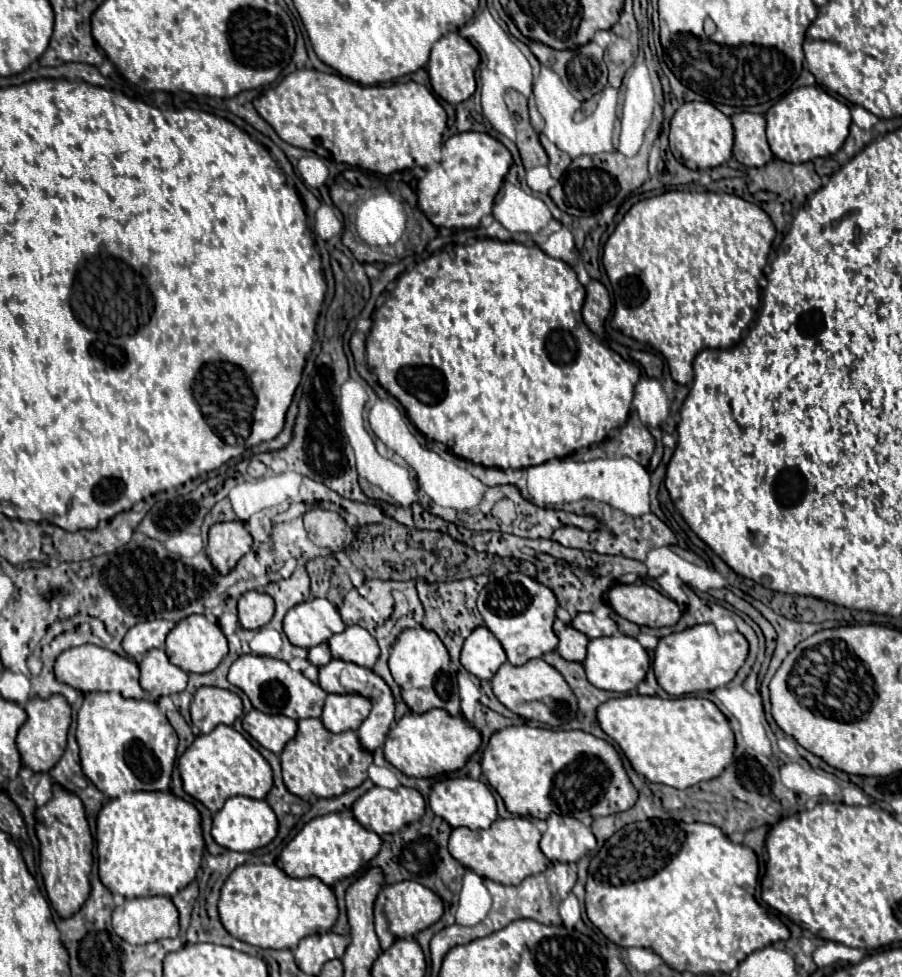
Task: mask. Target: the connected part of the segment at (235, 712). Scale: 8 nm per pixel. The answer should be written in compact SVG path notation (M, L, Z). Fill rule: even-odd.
M200 687L196 691L192 705L192 723L200 733L210 733L216 725L232 725L242 715L242 699L218 687Z

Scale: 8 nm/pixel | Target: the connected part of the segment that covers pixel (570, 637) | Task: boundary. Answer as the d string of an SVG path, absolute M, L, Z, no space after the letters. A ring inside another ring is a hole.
M562 619L554 621L554 633L560 639L558 643L558 653L568 659L568 661L584 661L586 657L586 645L588 645L588 637L580 631L576 631L572 627L572 623L566 623Z

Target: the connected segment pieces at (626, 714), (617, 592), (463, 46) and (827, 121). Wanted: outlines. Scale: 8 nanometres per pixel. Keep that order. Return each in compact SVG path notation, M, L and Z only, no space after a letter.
M626 695L602 703L598 723L602 731L620 745L634 771L652 783L686 789L722 775L732 763L734 733L724 713L708 699Z
M614 585L608 591L608 605L612 609L636 623L636 625L646 625L646 627L666 627L666 625L676 625L682 611L680 607L658 593L656 589L648 585Z
M448 33L440 41L434 43L426 69L428 69L434 93L440 95L444 101L456 105L456 103L466 101L474 93L474 89L476 89L474 73L476 73L478 65L480 65L480 55L472 47L472 43L464 37L460 37L458 33Z
M800 87L790 91L776 107L770 107L766 117L766 135L772 153L786 163L806 163L816 157L834 155L848 137L850 129L850 109L828 95L822 87Z

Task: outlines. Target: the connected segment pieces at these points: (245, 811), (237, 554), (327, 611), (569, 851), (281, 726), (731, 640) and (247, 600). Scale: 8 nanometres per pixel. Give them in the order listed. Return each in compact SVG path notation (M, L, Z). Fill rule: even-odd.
M232 797L226 805L214 815L212 837L218 845L230 851L254 851L268 845L278 833L278 819L266 801L250 799L250 797Z
M242 521L214 523L208 531L208 537L208 557L220 573L230 571L252 547L252 535L246 531Z
M308 599L284 617L284 633L296 647L314 647L346 629L338 609L326 599Z
M562 815L546 819L548 829L542 835L540 849L550 861L576 863L596 849L596 837L582 821Z
M252 709L244 719L242 727L254 741L272 753L280 755L284 745L296 735L298 723L286 715L266 715L258 709Z
M694 625L680 633L670 633L660 639L654 653L654 675L658 685L672 697L714 691L728 685L736 671L744 665L748 655L748 641L738 631L716 633L714 625Z
M248 591L238 601L238 621L244 629L260 629L274 617L274 599L266 593Z

